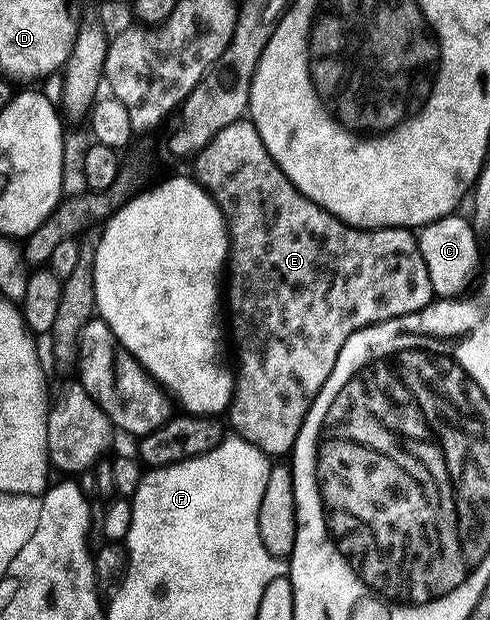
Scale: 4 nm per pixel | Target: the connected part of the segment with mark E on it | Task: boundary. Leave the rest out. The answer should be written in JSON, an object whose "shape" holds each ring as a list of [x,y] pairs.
{"shape":[[[242,119],[223,127],[219,135],[215,135],[196,154],[197,184],[209,193],[209,196],[221,209],[229,231],[229,259],[227,262],[227,313],[233,316],[233,325],[237,330],[233,333],[233,341],[237,344],[237,365],[235,364],[235,390],[233,404],[227,411],[228,424],[233,424],[232,432],[247,443],[254,445],[270,458],[276,459],[280,453],[288,454],[293,448],[295,439],[303,427],[303,419],[311,407],[311,403],[319,395],[323,383],[327,383],[327,375],[335,367],[335,359],[339,359],[339,351],[343,343],[357,329],[365,329],[368,325],[377,325],[381,321],[389,321],[393,317],[402,317],[408,313],[418,313],[421,308],[434,300],[431,279],[427,275],[427,263],[423,263],[423,255],[417,246],[416,236],[405,227],[386,227],[383,229],[359,229],[345,224],[337,217],[332,217],[327,210],[319,207],[311,199],[307,199],[289,181],[289,176],[275,163],[275,159],[267,151],[259,131],[252,120]]]}

